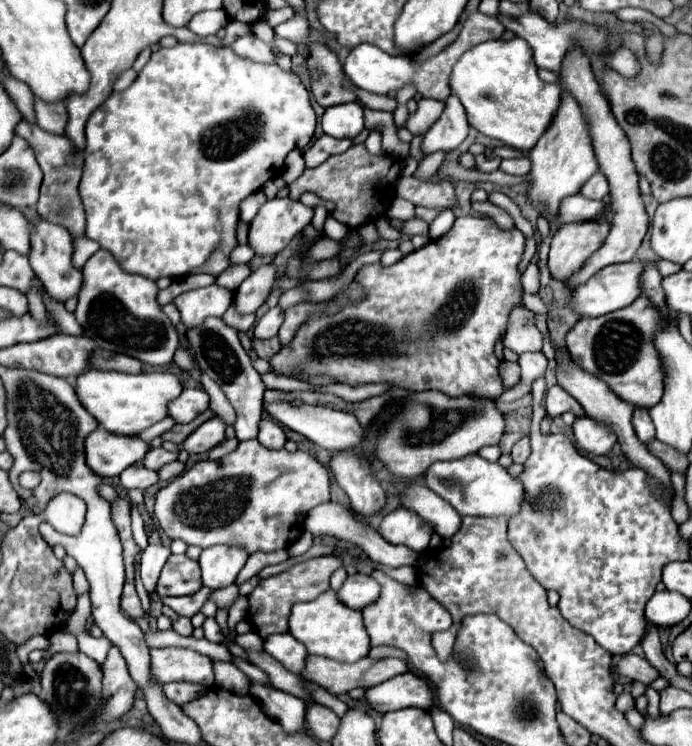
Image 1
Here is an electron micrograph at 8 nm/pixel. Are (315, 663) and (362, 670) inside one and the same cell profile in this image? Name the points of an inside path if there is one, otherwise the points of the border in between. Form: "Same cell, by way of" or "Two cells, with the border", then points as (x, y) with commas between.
Same cell, by way of (339, 673)

